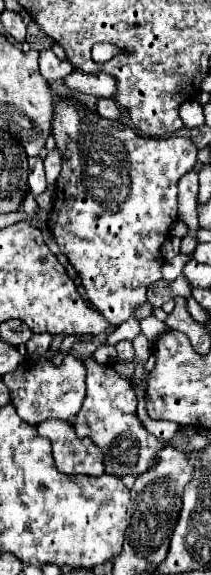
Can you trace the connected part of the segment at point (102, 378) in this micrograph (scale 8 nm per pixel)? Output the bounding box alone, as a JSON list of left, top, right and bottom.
[73,356,165,474]

